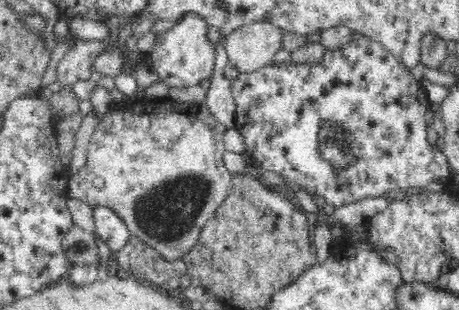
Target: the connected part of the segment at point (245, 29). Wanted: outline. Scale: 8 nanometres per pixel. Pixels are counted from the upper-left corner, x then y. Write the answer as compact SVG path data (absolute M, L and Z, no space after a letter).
M253 21L233 29L225 35L227 64L240 74L268 66L281 49L282 33L266 21Z

